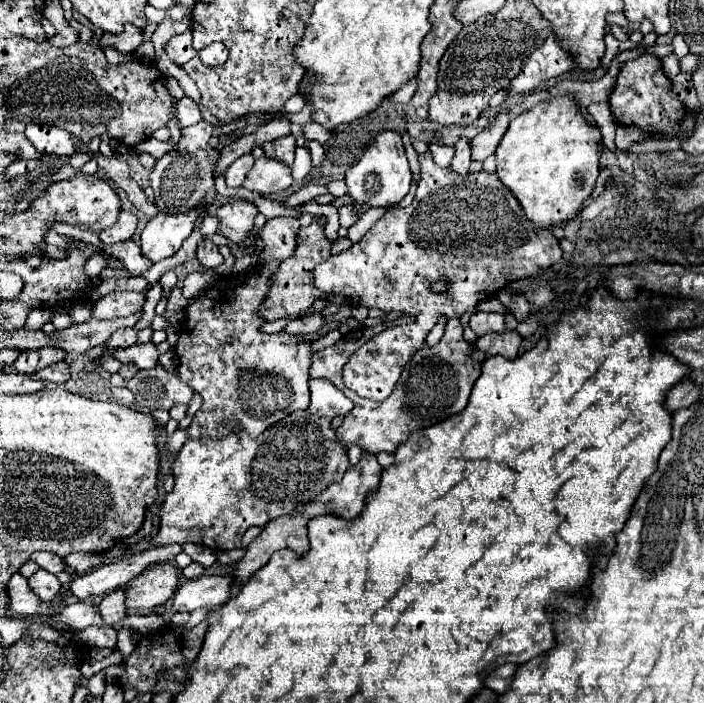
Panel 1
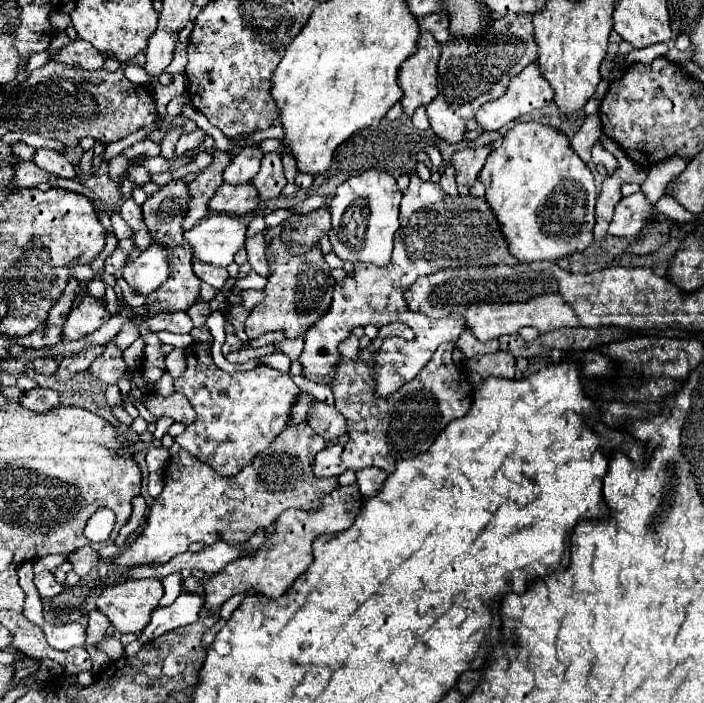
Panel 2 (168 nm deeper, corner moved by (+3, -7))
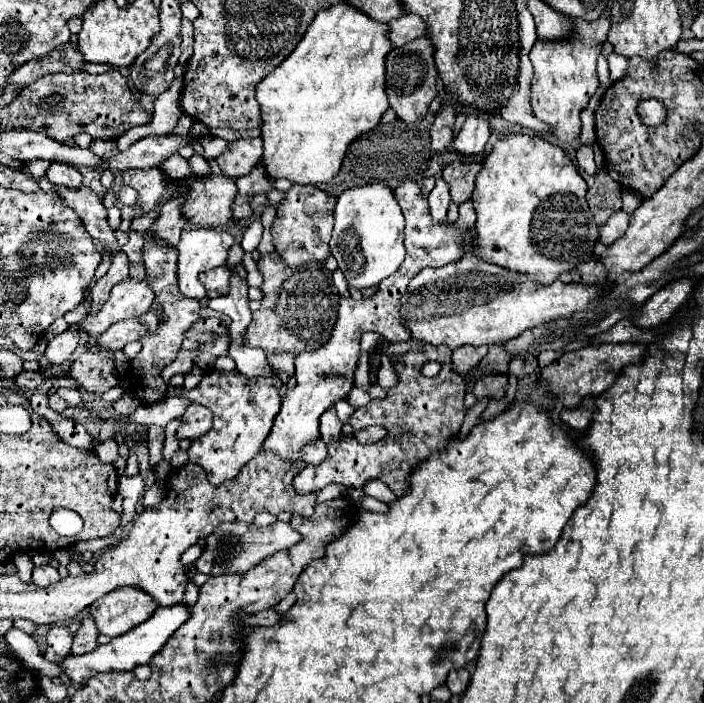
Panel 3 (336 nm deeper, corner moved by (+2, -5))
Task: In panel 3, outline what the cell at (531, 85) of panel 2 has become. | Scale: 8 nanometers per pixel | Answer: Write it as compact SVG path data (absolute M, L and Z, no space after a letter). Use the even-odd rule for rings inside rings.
M469 114L465 126L457 134L453 148L461 152L463 156L475 156L481 154L489 136L491 136L491 126L489 120L497 118L499 114Z

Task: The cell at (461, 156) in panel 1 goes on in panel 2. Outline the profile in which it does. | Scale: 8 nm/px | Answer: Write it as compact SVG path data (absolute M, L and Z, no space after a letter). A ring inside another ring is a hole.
M450 164L444 168L440 186L442 186L444 194L448 194L448 196L456 196L458 194L458 186L456 186L456 180L454 180L454 170L450 168Z

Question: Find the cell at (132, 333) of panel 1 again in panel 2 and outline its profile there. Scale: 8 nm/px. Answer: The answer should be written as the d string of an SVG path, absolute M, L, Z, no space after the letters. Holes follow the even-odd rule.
M110 342L104 354L96 358L86 372L104 384L116 384L126 374L126 362L122 360L122 350Z

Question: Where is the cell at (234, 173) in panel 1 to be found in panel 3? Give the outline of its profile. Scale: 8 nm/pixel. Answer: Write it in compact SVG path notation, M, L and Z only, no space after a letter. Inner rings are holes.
M239 138L229 142L225 152L217 158L219 168L227 178L247 176L263 156L263 140L261 138Z

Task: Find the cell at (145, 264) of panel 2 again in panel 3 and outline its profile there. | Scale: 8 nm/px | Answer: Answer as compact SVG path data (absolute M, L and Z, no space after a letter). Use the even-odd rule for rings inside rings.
M127 278L113 286L109 300L99 310L99 314L95 314L95 318L85 318L79 327L81 326L89 337L96 338L111 324L127 318L137 318L147 312L153 298L155 292L151 290L151 284L147 280Z

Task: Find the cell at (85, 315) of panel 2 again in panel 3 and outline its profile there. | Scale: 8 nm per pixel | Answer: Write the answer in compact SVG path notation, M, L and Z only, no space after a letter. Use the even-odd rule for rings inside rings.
M67 328L65 332L61 332L59 336L55 336L45 350L47 360L53 366L61 366L63 362L67 362L73 354L73 350L79 346L79 330L77 328Z

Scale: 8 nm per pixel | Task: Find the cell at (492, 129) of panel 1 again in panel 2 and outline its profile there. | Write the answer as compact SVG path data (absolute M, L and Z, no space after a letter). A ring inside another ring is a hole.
M492 144L480 146L480 148L466 148L466 150L458 150L450 158L450 164L454 166L454 172L456 172L458 186L472 186L476 182L478 172L482 170L490 150L492 150Z

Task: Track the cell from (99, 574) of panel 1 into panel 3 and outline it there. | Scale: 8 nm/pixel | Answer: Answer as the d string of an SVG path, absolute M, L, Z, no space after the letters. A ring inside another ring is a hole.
M279 520L267 528L257 528L255 524L251 524L249 528L245 528L243 534L241 534L241 522L239 524L221 524L207 538L203 554L195 562L195 568L197 568L197 572L203 572L207 576L245 572L245 570L253 568L255 564L259 564L263 558L267 558L279 550L291 548L299 540L301 540L301 534L295 532L287 522L279 522Z

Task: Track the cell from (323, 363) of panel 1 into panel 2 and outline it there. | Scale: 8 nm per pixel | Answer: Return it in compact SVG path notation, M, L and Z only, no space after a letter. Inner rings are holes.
M452 342L438 346L438 350L430 358L430 362L420 370L420 374L410 384L404 384L400 390L396 390L388 398L374 398L374 350L372 348L370 348L370 356L358 354L358 360L342 358L342 364L338 366L338 372L336 372L336 378L332 384L332 392L336 398L338 412L346 418L350 440L344 446L328 444L322 452L318 452L316 462L314 462L314 476L318 476L318 478L336 476L338 478L346 470L358 472L368 466L376 466L376 468L392 474L394 464L398 460L412 458L412 456L418 456L420 452L426 452L434 444L436 436L446 428L446 424L456 418L466 416L472 406L472 386L468 384L466 376L454 366L452 352L454 352Z

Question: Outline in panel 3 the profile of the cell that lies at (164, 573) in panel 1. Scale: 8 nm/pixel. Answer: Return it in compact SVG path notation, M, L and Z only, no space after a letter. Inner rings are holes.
M135 586L117 588L89 606L99 632L111 638L123 636L125 632L143 624L153 616L155 610L157 602L147 592L141 592Z

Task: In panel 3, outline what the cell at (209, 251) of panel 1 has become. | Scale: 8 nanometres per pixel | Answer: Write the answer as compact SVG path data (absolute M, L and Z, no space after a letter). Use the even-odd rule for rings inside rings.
M227 266L213 268L213 270L207 270L207 272L199 274L199 280L203 282L203 286L209 292L217 292L217 294L227 294L229 292L229 278L231 278L231 270Z

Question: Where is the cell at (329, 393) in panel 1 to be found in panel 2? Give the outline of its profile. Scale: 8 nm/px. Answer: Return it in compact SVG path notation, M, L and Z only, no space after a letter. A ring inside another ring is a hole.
M318 402L314 404L314 412L308 420L308 426L322 438L326 438L328 442L336 442L338 436L342 436L346 432L346 422L344 422L344 416L334 408L334 406L328 406L324 402Z

